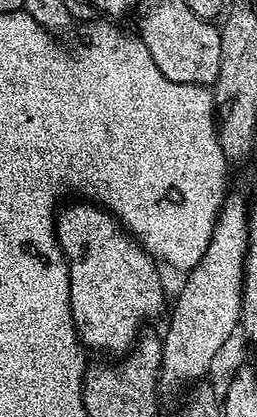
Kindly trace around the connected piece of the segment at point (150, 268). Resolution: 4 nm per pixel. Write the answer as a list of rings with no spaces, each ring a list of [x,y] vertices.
[[[63,204],[54,222],[58,247],[70,266],[72,319],[78,340],[87,350],[125,355],[143,332],[142,324],[160,316],[162,308],[163,313],[167,308],[162,277],[154,258],[123,229],[118,218],[101,205],[85,204]]]

